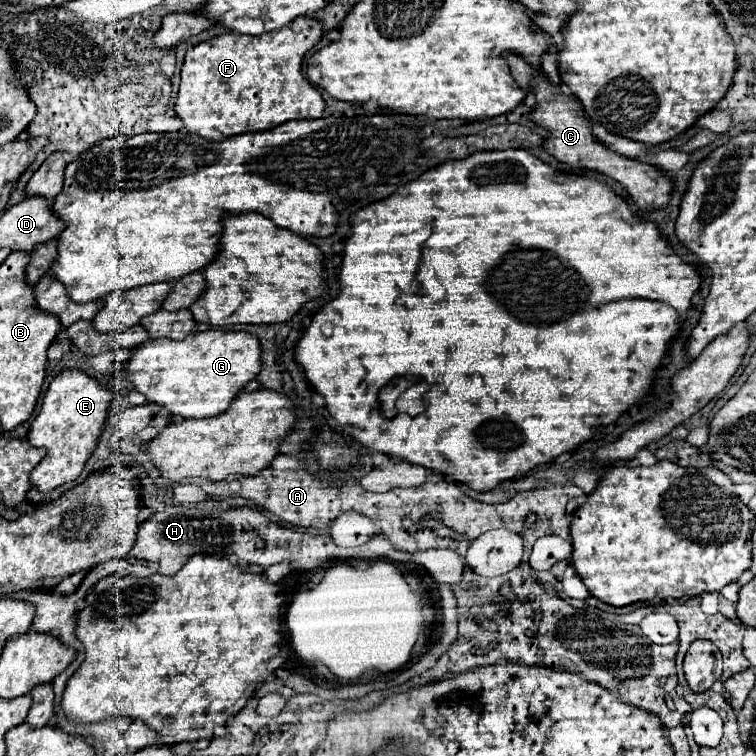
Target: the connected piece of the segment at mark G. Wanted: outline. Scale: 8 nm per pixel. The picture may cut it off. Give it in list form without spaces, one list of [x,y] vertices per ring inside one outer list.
[[[196,331],[186,335],[182,341],[172,339],[148,339],[142,345],[130,349],[132,357],[124,363],[126,381],[140,391],[148,403],[156,403],[168,409],[174,417],[202,419],[226,411],[238,391],[260,373],[260,343],[254,335],[244,331]]]

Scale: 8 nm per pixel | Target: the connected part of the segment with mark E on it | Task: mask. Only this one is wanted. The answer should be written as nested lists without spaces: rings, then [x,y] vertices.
[[[68,369],[52,379],[44,395],[42,409],[28,431],[28,443],[32,447],[46,449],[44,459],[30,473],[30,483],[38,491],[48,493],[66,481],[74,481],[82,473],[84,463],[94,451],[96,439],[104,427],[112,399],[112,391],[104,389],[96,379],[78,369]]]

